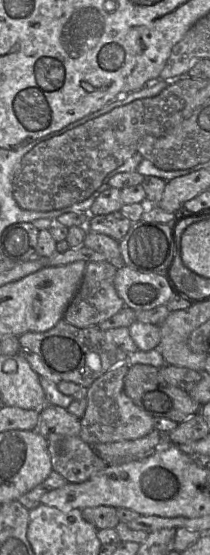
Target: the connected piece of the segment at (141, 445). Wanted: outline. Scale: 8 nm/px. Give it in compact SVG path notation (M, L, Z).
M153 429L146 436L128 441L93 445L94 451L103 459L133 458L140 460L151 455L161 442L160 431Z

